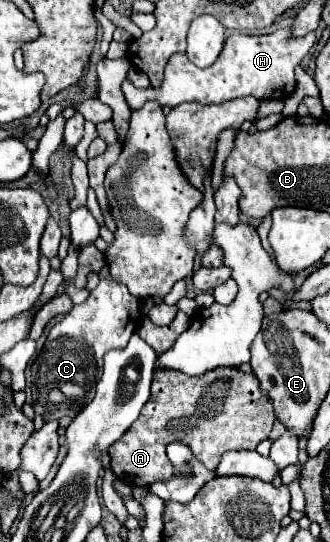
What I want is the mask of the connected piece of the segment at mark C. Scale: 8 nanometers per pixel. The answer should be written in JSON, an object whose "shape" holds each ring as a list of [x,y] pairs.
{"shape":[[[107,266],[99,272],[99,278],[99,286],[89,298],[83,304],[73,306],[73,310],[51,328],[43,350],[31,366],[35,430],[43,426],[45,414],[69,412],[69,416],[75,416],[81,412],[95,396],[95,384],[103,372],[105,350],[123,348],[141,324],[141,300],[131,296],[123,284],[115,282]]]}

